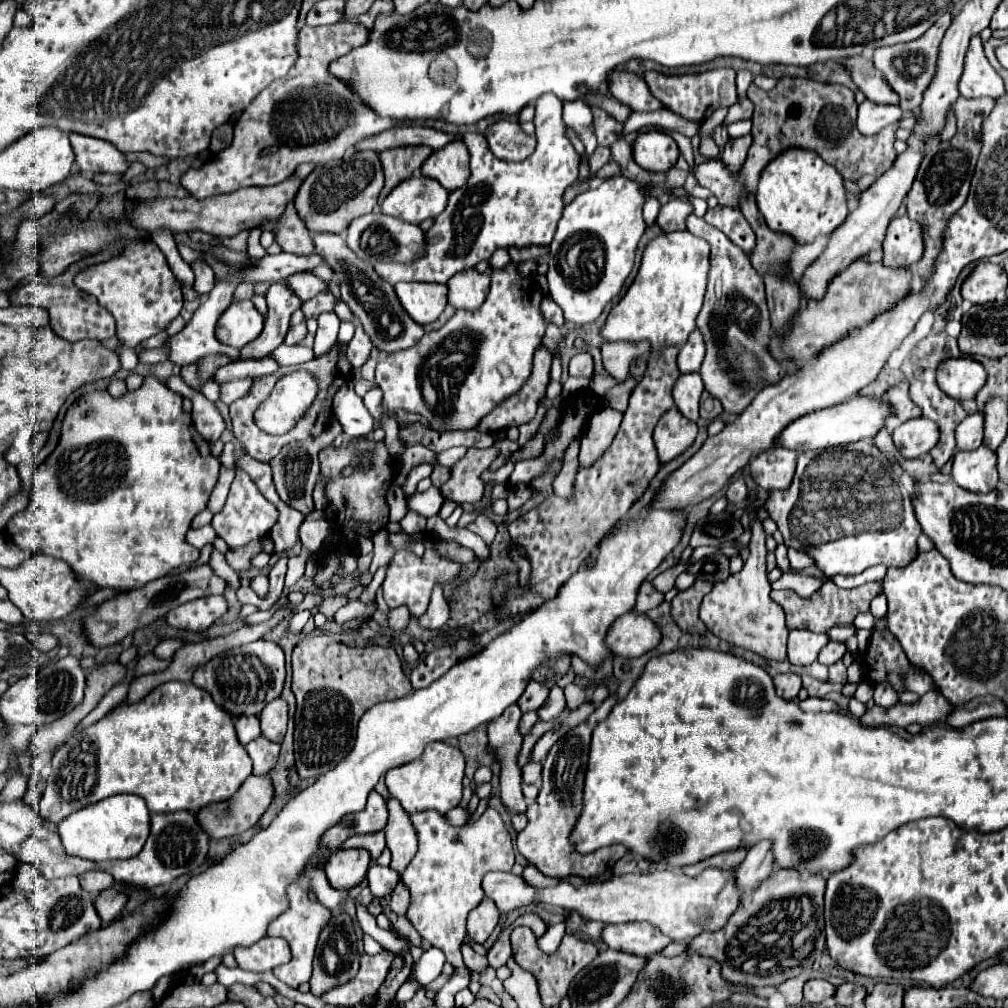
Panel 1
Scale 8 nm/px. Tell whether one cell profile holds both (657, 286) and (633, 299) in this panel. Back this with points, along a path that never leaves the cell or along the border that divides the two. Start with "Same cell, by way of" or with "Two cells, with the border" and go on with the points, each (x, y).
Same cell, by way of (645, 296)

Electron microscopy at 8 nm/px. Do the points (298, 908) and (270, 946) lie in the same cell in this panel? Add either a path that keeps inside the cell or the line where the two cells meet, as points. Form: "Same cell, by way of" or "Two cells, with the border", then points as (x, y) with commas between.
Two cells, with the border (267, 934), (285, 939), (289, 943), (292, 953), (291, 960), (287, 964), (275, 967), (272, 971)

